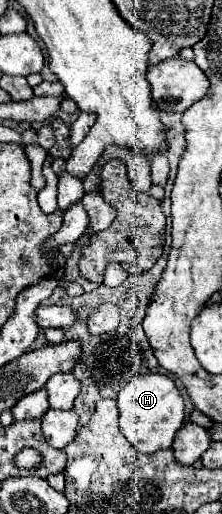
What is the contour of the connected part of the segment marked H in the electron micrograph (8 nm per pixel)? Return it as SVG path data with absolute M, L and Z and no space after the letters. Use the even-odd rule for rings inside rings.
M161 373L131 379L117 395L117 409L121 433L135 449L145 455L151 455L159 449L171 449L175 433L185 419L185 401L181 397L181 391L171 377Z

